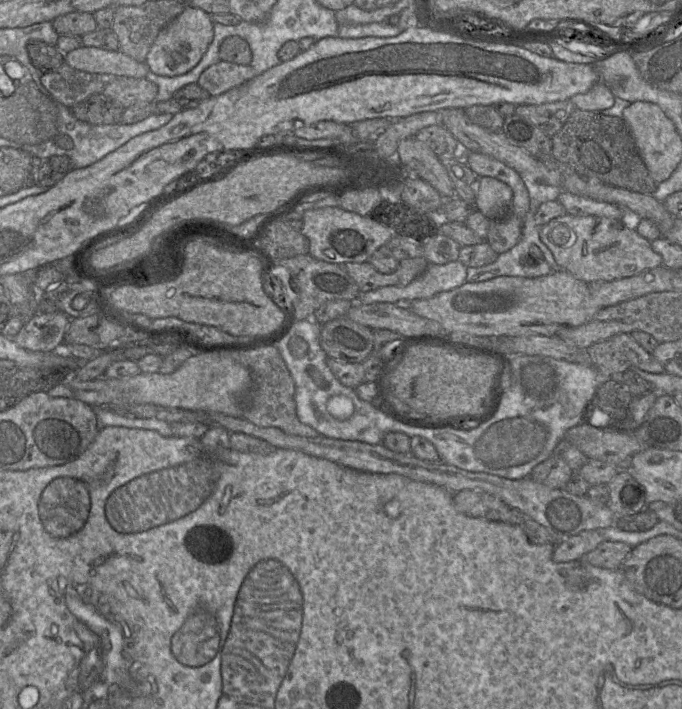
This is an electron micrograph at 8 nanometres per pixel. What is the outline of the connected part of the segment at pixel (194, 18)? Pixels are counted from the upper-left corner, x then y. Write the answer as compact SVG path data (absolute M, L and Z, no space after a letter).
M186 5L181 14L160 30L144 63L150 71L160 76L173 77L185 74L200 62L213 40L213 35L211 15L202 9Z

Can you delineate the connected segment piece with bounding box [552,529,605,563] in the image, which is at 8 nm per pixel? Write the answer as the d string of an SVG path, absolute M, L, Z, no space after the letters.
M599 530L581 531L577 535L563 538L555 546L552 559L556 563L579 560L583 555L597 548L603 541L605 539Z

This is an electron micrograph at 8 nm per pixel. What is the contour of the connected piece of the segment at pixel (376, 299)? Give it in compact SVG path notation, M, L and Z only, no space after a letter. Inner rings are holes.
M459 260L443 265L429 263L427 269L407 286L385 286L359 294L358 304L408 304L427 299L440 292L460 287L467 282L467 267Z

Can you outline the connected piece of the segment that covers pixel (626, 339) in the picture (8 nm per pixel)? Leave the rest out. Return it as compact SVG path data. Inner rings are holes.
M620 333L610 339L616 350L630 362L630 366L654 374L665 373L663 366L638 344L629 333Z

